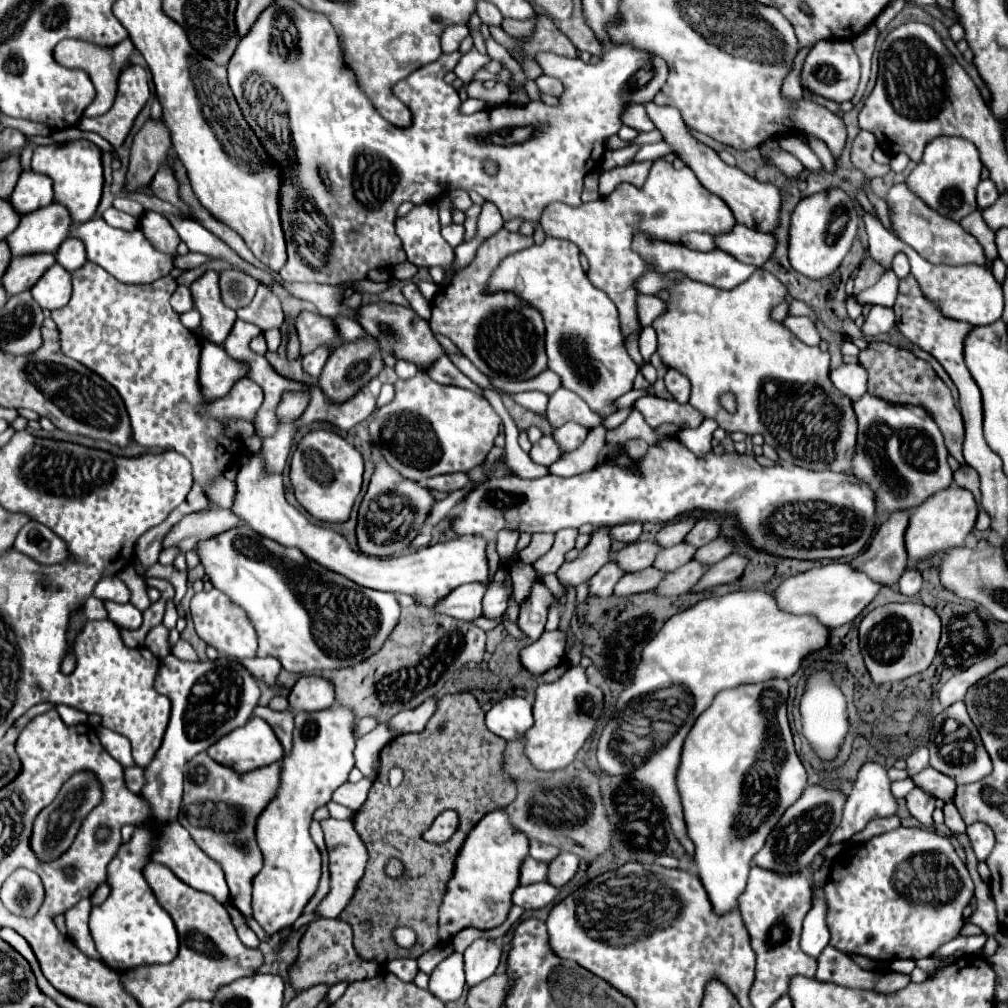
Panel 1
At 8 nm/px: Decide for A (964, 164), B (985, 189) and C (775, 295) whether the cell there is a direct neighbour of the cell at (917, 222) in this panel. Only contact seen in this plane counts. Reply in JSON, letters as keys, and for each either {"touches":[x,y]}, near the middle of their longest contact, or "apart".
{"A":{"touches":[926,204]},"B":"apart","C":"apart"}

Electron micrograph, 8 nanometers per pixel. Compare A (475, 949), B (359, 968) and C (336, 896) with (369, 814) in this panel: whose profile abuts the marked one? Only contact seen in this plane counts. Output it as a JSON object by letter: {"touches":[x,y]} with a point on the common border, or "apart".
{"A":"apart","B":{"touches":[354,946]},"C":{"touches":[365,867]}}

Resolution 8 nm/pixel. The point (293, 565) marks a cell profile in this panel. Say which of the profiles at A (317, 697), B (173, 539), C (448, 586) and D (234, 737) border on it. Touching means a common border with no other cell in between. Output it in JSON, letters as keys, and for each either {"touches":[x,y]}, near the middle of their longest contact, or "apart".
{"A":{"touches":[309,673]},"B":{"touches":[217,535]},"C":{"touches":[317,561]},"D":"apart"}

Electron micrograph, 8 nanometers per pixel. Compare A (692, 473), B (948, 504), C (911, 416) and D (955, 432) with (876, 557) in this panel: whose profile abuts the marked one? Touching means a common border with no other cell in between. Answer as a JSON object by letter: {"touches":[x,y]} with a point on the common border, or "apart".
{"A":{"touches":[868,542]},"B":{"touches":[904,538]},"C":{"touches":[898,509]},"D":"apart"}

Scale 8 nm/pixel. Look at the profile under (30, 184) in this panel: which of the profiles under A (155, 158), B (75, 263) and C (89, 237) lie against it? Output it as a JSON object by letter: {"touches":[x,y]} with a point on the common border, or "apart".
{"A":"apart","B":"apart","C":"apart"}

